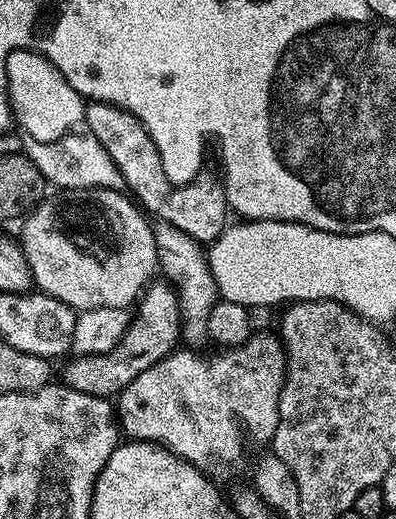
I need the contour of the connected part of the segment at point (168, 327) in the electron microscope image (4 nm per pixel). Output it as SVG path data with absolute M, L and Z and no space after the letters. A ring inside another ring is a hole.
M152 283L144 291L119 345L109 354L71 358L63 368L62 383L73 390L81 390L81 394L115 398L129 386L129 382L133 382L133 378L137 378L137 374L145 374L149 366L176 351L181 340L179 299L170 283L162 283Z

